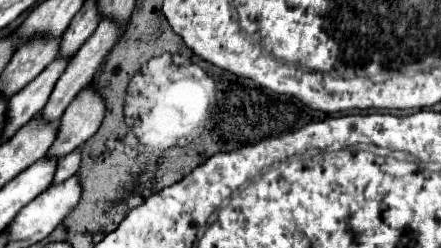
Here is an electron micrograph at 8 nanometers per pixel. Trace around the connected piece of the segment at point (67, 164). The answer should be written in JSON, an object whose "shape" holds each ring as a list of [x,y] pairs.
{"shape":[[[78,147],[76,151],[72,151],[72,153],[66,155],[64,159],[60,159],[58,171],[56,171],[56,175],[54,175],[54,183],[62,183],[64,179],[72,177],[72,175],[80,169],[80,163],[82,163],[82,147]]]}

